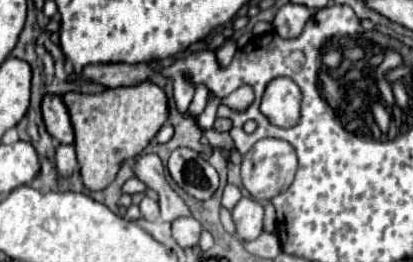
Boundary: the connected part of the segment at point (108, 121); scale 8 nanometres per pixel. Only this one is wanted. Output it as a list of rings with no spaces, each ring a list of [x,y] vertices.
[[[150,81],[134,87],[106,89],[98,95],[64,93],[62,101],[66,103],[72,119],[80,177],[84,187],[90,191],[106,189],[114,181],[114,175],[118,175],[124,161],[140,155],[170,115],[166,93]]]

